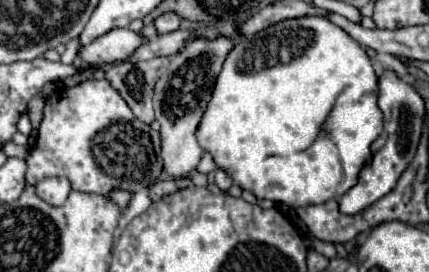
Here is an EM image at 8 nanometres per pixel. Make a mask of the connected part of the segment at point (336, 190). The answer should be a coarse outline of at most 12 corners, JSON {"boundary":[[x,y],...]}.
{"boundary":[[323,16],[235,42],[195,136],[289,206],[355,186],[383,130]]}

